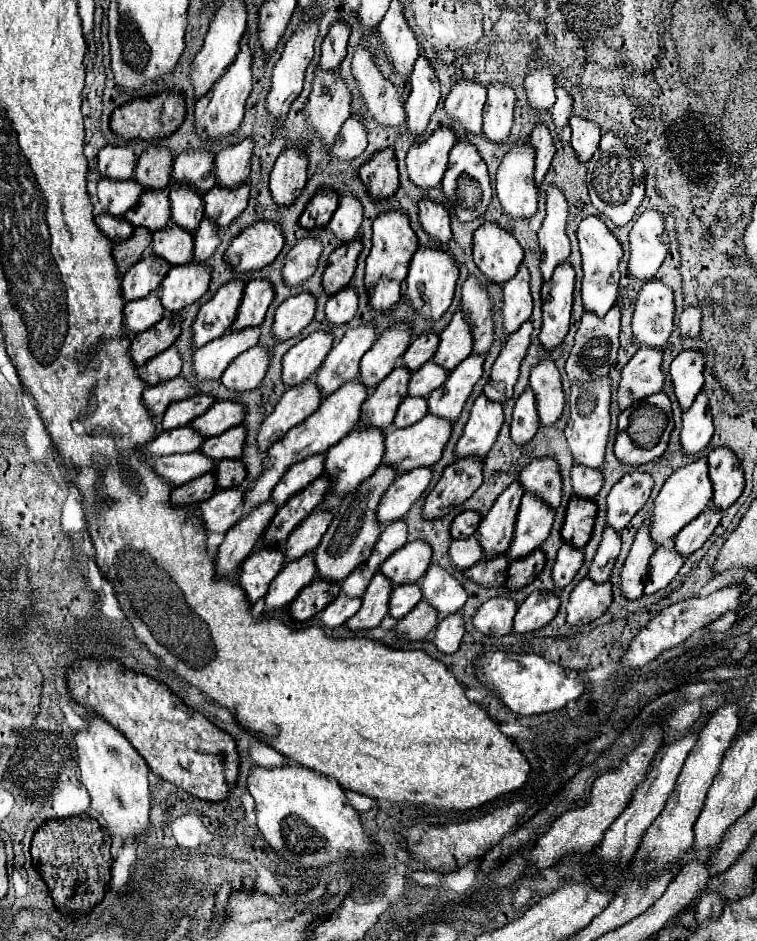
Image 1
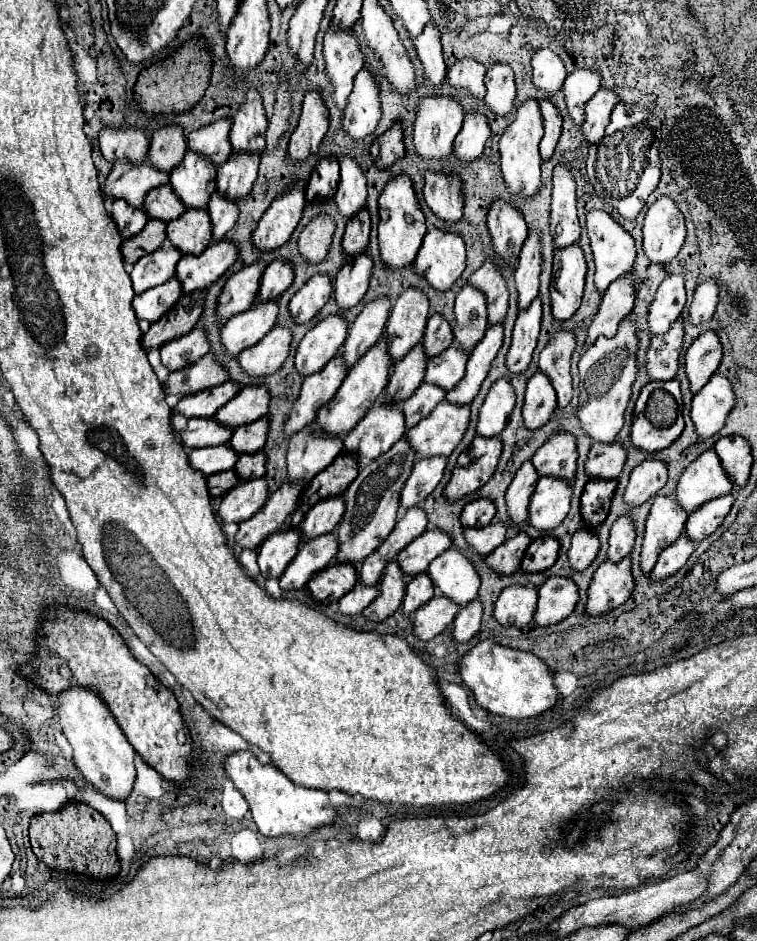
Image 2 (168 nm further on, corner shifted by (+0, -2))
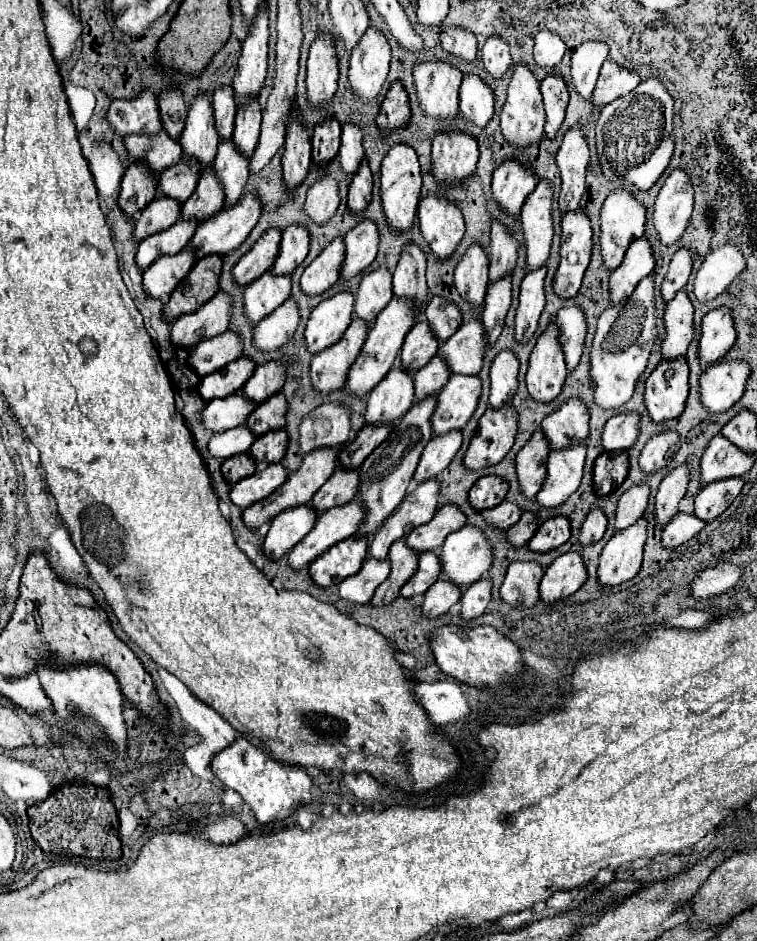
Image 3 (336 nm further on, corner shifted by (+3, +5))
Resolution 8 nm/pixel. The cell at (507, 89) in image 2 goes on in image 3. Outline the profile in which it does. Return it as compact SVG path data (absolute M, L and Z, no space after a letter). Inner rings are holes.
M490 36L484 44L484 48L480 50L480 56L482 56L482 64L484 64L484 70L494 78L494 80L500 80L510 64L512 64L512 58L510 58L510 50L508 50L508 44L498 38L498 36Z

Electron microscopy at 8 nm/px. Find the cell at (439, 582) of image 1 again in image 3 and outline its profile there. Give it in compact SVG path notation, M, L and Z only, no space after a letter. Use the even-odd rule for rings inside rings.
M464 526L444 540L438 560L446 580L468 588L488 572L492 548L478 528Z

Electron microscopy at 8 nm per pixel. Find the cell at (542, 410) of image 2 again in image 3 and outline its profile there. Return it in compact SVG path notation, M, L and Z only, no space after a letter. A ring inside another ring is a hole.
M550 322L546 332L538 338L526 372L526 386L536 402L552 402L564 384L566 364L558 344L558 328Z

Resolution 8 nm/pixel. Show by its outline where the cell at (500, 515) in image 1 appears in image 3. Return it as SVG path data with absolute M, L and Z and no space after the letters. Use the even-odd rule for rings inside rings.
M536 430L530 442L516 456L516 476L524 498L534 498L546 478L546 458L550 454L542 430Z

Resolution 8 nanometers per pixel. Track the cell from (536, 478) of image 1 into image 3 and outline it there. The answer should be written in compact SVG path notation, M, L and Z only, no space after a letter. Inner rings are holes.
M578 398L568 400L562 408L544 418L542 432L548 440L550 450L562 450L564 446L584 442L588 438L586 406Z

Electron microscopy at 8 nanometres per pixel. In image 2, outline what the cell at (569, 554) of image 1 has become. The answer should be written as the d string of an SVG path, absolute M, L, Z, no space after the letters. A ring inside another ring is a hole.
M579 529L573 535L571 549L569 549L569 563L575 571L585 571L591 561L597 557L599 551L599 537L593 529Z

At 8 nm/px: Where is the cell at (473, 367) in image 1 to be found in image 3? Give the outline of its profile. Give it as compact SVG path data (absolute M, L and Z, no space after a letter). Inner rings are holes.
M510 276L488 286L484 310L482 310L482 324L484 324L488 346L492 346L498 340L498 336L504 328L504 318L510 308L510 294L512 294L510 292Z

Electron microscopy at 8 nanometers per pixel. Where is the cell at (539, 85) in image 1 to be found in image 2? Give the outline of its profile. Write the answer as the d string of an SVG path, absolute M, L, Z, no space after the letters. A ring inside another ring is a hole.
M537 49L533 53L531 65L533 65L533 83L539 89L545 89L547 93L555 93L567 77L561 57L557 57L557 53L553 53L551 49Z

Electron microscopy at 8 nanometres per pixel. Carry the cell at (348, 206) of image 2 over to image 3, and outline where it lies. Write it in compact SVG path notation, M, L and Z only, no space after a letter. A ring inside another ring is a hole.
M344 124L342 126L340 154L338 154L342 172L352 178L356 174L362 158L364 158L364 150L362 150L362 132L360 132L360 128L354 126L354 124Z

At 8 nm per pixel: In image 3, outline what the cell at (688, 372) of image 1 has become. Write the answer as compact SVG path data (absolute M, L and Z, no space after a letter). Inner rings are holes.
M728 308L712 310L702 320L702 336L698 344L698 358L700 366L708 368L710 364L716 364L732 346L736 340L734 320Z

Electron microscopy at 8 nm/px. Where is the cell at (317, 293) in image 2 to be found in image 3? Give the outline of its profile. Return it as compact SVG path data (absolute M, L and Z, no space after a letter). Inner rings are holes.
M336 238L304 270L304 274L300 278L302 292L306 292L308 296L324 294L330 286L336 284L342 260L344 260L344 240Z

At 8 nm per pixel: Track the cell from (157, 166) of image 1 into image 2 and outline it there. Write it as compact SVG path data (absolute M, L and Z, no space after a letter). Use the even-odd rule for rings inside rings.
M165 125L153 133L149 161L163 171L173 171L173 167L181 163L185 151L187 151L187 139L181 127Z

